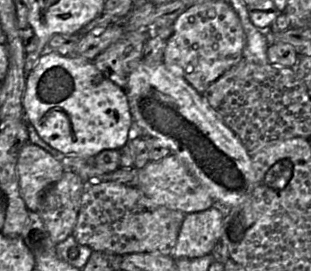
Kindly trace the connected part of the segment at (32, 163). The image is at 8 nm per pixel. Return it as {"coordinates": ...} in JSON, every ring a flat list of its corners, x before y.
{"coordinates":[[28,142,17,160,20,194,30,211,38,211,41,198,48,187,63,176,60,161,43,148]]}

